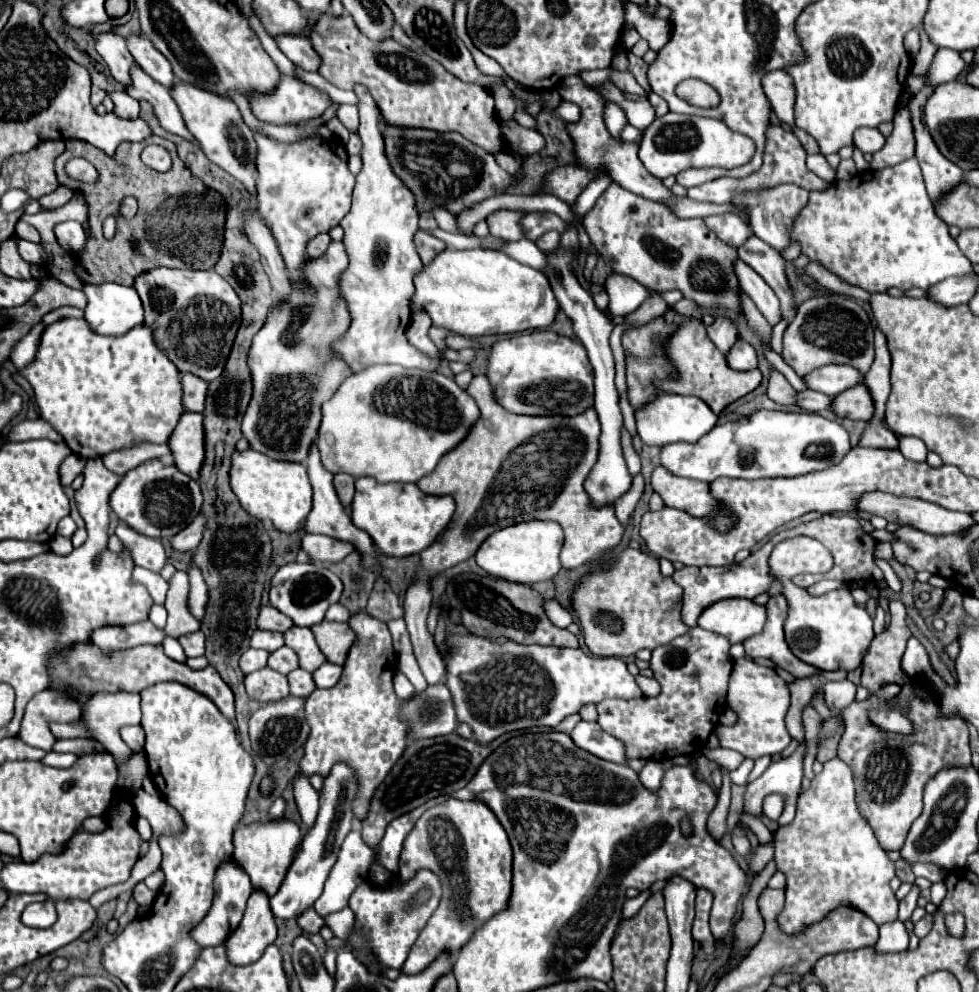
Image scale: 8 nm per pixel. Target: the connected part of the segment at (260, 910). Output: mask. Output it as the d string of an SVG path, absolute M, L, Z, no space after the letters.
M253 892L247 902L245 916L239 928L227 938L227 960L235 966L247 966L257 962L265 948L277 938L275 918L269 908L269 898L263 892Z

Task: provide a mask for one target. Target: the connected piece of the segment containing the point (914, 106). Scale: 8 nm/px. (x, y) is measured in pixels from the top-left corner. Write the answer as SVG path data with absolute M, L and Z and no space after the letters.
M933 86L921 88L913 96L913 100L907 104L907 108L911 110L911 116L913 116L913 128L915 128L915 140L917 140L915 156L923 170L927 192L929 192L931 200L935 202L939 196L947 194L955 184L959 184L963 180L963 170L959 166L955 166L953 162L949 162L939 152L939 148L935 146L935 142L929 134L927 124L923 122L925 104L927 104L929 96L933 94L933 90L935 90Z

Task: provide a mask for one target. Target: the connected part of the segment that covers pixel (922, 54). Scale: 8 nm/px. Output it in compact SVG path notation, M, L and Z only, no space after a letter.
M919 26L919 36L921 36L921 48L919 48L917 56L913 56L913 60L911 60L911 74L913 76L927 76L929 66L933 62L933 56L939 48L929 40L923 26Z

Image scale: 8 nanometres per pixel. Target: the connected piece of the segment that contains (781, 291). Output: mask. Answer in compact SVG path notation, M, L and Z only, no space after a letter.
M751 236L743 246L737 248L737 256L745 264L749 264L775 290L777 298L781 300L783 318L791 320L795 316L795 304L785 278L785 260L779 256L779 252L763 240L759 240L757 236Z

